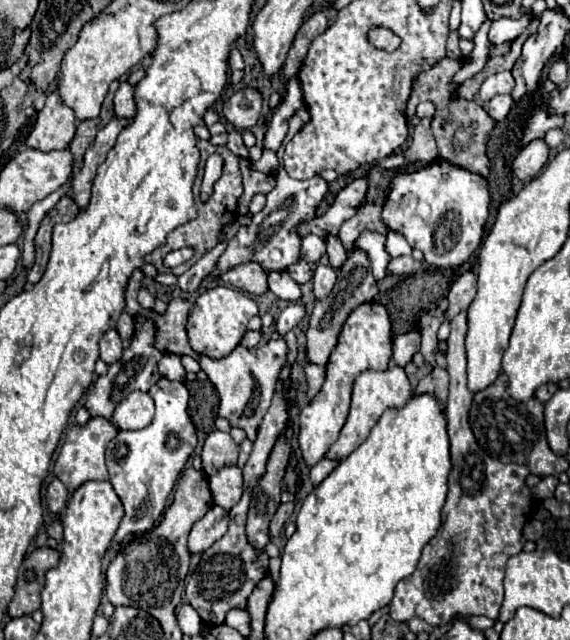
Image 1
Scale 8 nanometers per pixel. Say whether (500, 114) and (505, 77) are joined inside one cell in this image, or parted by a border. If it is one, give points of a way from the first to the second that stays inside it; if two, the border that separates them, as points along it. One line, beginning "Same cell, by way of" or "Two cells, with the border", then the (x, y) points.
Two cells, with the border (488, 101), (492, 100), (492, 98), (494, 98), (494, 96), (497, 95), (511, 94)

